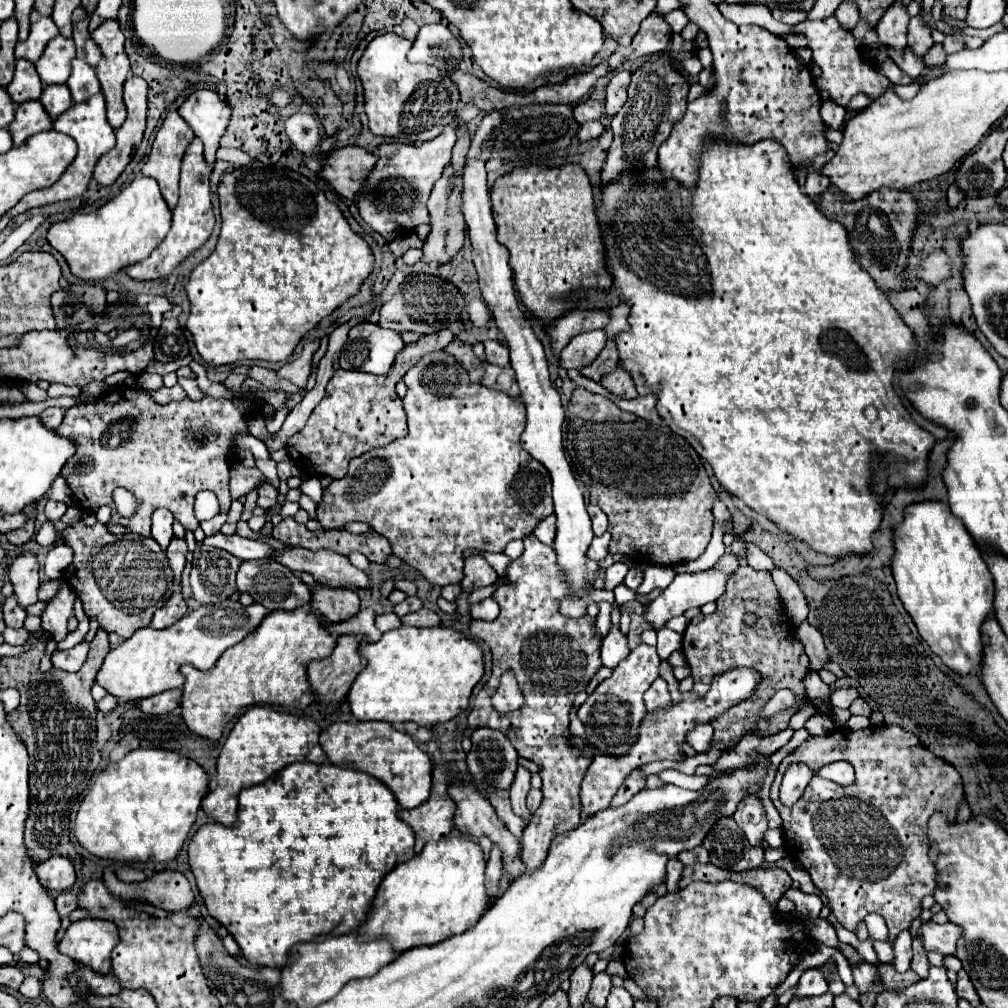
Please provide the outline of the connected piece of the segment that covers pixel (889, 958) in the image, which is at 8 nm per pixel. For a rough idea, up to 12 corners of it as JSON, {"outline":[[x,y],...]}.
{"outline":[[874,942],[878,960],[882,964],[894,962],[890,942]]}

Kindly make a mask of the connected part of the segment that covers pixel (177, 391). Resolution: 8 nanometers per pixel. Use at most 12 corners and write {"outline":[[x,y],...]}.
{"outline":[[162,386],[148,394],[162,406],[172,400],[184,400],[180,386]]}

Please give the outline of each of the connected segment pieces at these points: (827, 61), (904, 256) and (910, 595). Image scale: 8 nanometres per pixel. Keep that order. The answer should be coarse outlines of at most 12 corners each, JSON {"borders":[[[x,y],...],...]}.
{"borders":[[[834,16],[792,26],[822,68],[820,90],[836,104],[892,88],[913,98],[919,83],[893,85]],[[830,188],[828,220],[846,228],[856,262],[884,292],[902,274],[918,206],[882,188],[848,202]],[[942,500],[894,526],[898,596],[930,650],[980,674],[994,582]]]}

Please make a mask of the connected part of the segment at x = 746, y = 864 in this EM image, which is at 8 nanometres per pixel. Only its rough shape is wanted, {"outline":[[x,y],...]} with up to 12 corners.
{"outline":[[720,818],[702,846],[726,870],[752,870],[764,848],[752,846],[734,818]]}

